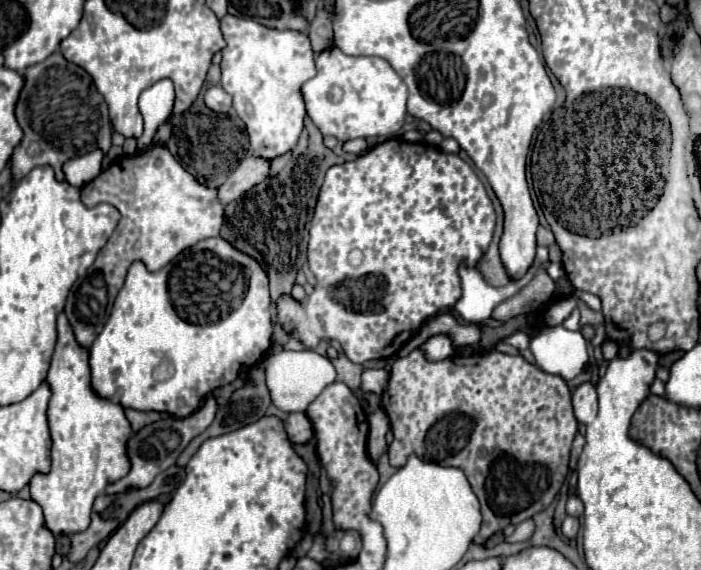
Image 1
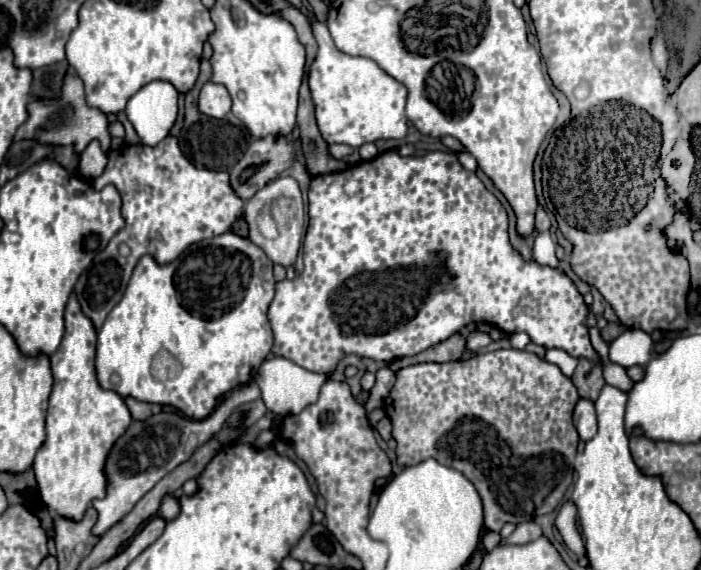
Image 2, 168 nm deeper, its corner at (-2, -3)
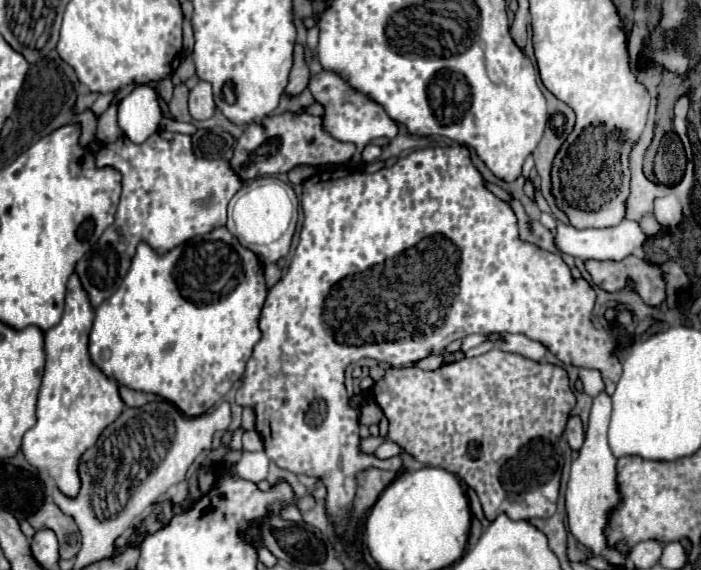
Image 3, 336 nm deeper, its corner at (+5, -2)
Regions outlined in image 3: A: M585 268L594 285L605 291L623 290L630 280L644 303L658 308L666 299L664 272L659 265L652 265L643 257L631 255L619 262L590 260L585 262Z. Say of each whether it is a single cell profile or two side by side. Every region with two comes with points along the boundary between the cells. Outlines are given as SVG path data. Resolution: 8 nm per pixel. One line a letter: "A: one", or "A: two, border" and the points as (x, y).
A: one

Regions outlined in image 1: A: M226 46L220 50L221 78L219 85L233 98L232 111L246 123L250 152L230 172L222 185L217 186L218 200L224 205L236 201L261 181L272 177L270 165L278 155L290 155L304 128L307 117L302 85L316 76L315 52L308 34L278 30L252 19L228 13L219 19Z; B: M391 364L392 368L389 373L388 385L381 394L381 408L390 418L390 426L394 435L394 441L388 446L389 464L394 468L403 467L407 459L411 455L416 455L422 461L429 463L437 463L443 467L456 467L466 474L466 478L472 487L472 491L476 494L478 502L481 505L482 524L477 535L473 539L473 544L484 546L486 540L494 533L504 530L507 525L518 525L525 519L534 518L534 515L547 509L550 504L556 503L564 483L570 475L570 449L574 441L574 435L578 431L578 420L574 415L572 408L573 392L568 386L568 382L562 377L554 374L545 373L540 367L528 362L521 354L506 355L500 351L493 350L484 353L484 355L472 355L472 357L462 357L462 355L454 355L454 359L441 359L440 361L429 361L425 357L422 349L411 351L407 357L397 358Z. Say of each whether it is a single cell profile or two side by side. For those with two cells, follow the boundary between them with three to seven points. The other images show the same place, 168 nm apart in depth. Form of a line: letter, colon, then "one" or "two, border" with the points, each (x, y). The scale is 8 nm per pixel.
A: two, border (249, 152), (261, 156), (273, 161)
B: one

